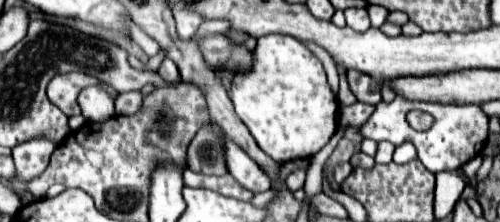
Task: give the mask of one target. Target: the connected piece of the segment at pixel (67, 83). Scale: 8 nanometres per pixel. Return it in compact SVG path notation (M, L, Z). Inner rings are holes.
M60 73L48 83L48 99L62 111L67 117L81 113L77 103L77 97L84 89L90 85L104 85L96 77L86 75L86 73Z

